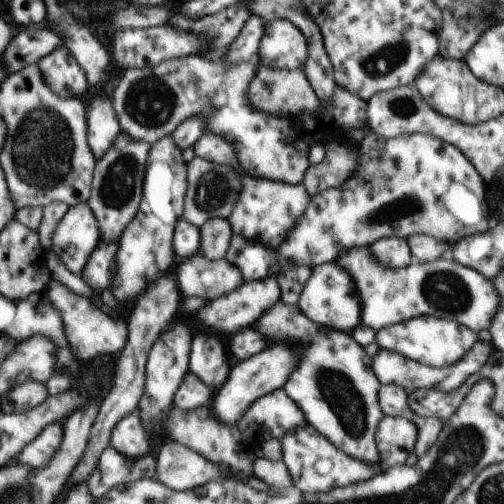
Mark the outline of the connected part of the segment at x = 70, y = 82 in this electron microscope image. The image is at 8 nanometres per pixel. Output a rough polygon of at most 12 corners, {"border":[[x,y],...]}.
{"border":[[62,46],[37,62],[62,98],[88,90],[84,70]]}

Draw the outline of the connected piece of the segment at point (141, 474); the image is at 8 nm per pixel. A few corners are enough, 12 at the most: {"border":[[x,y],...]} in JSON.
{"border":[[108,446],[87,478],[102,498],[113,486],[156,479],[155,457],[129,459]]}

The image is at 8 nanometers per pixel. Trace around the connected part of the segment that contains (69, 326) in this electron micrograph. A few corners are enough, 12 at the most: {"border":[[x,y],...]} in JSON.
{"border":[[60,281],[46,286],[76,360],[106,356],[128,325]]}

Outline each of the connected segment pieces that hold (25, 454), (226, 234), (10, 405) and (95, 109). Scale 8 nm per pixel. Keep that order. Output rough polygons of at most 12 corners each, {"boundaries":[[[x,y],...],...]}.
{"boundaries":[[[52,423],[17,454],[32,469],[47,465],[62,444]],[[229,220],[206,222],[198,254],[224,259],[234,236]],[[44,383],[15,386],[2,400],[5,413],[22,412],[42,404]],[[110,100],[88,108],[89,138],[96,162],[122,132]]]}

